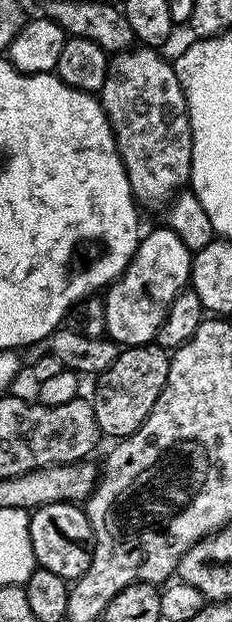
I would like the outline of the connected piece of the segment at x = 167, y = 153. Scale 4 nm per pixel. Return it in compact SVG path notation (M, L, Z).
M132 48L114 55L105 76L105 84L97 95L115 134L115 143L119 146L119 155L127 169L131 192L144 211L162 211L190 183L193 160L193 136L187 101L174 65L170 61L166 62L159 54L162 53L155 48Z

